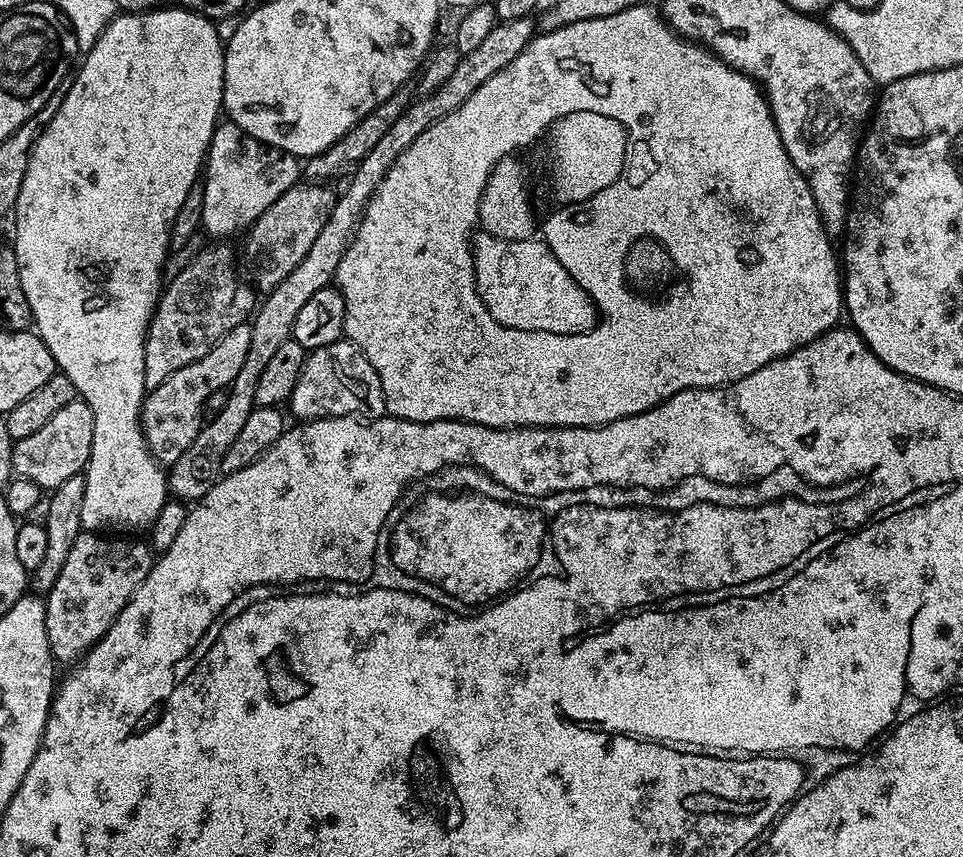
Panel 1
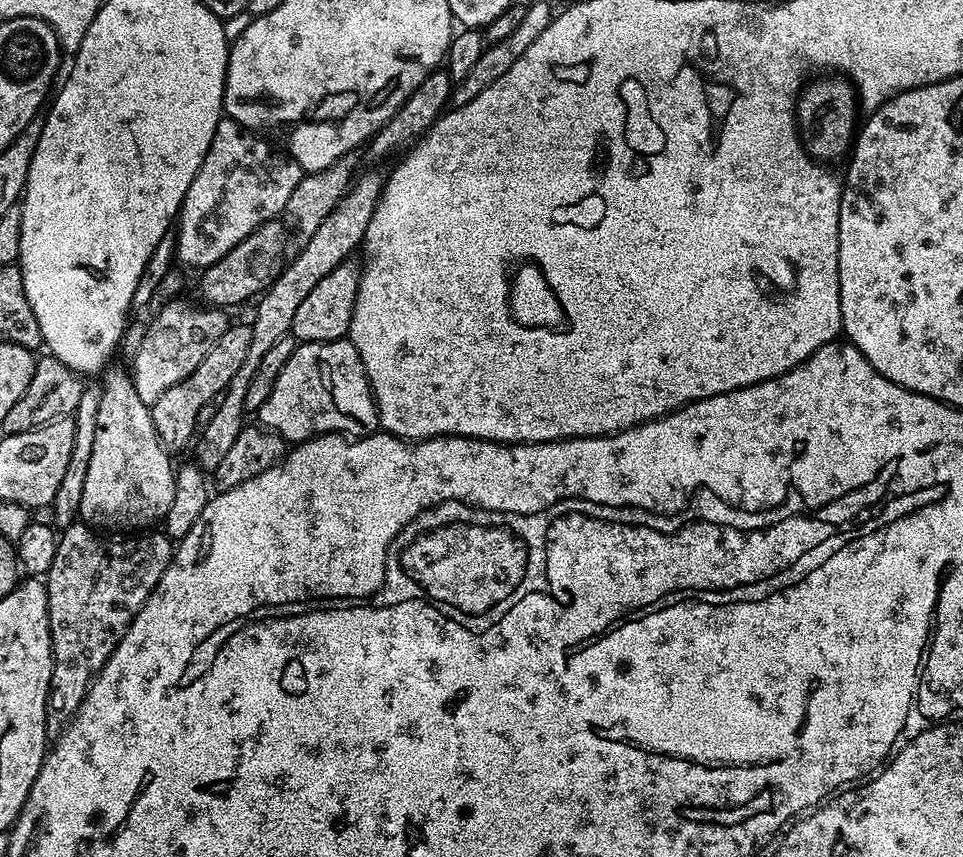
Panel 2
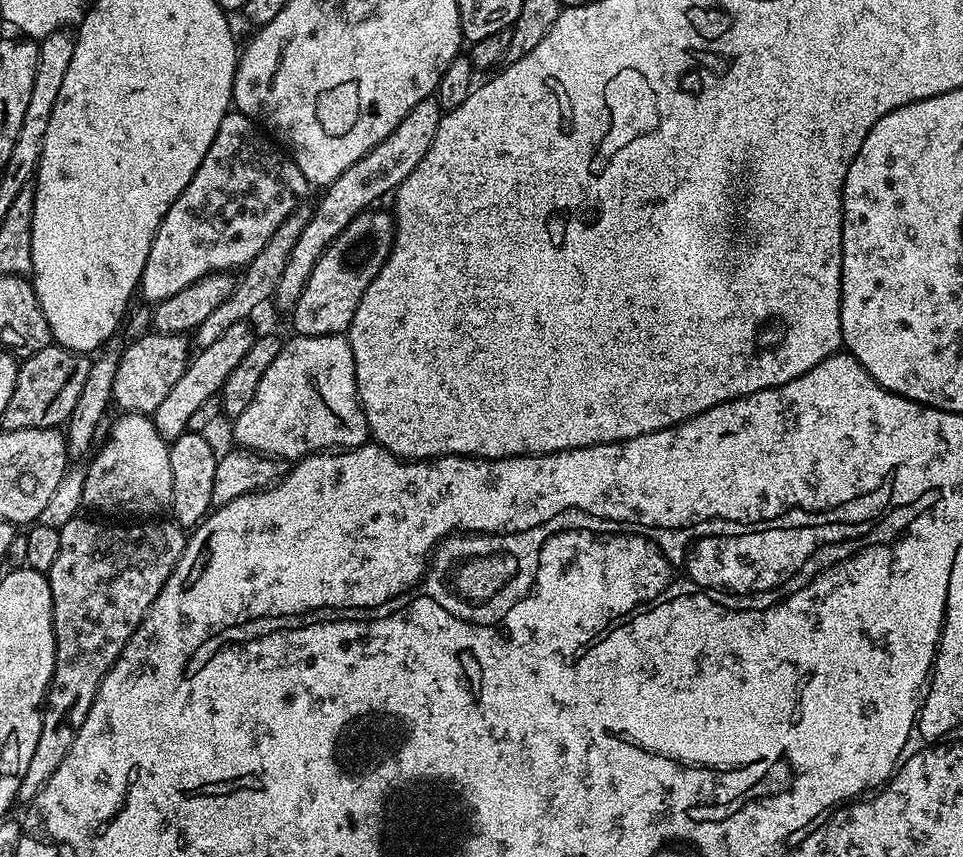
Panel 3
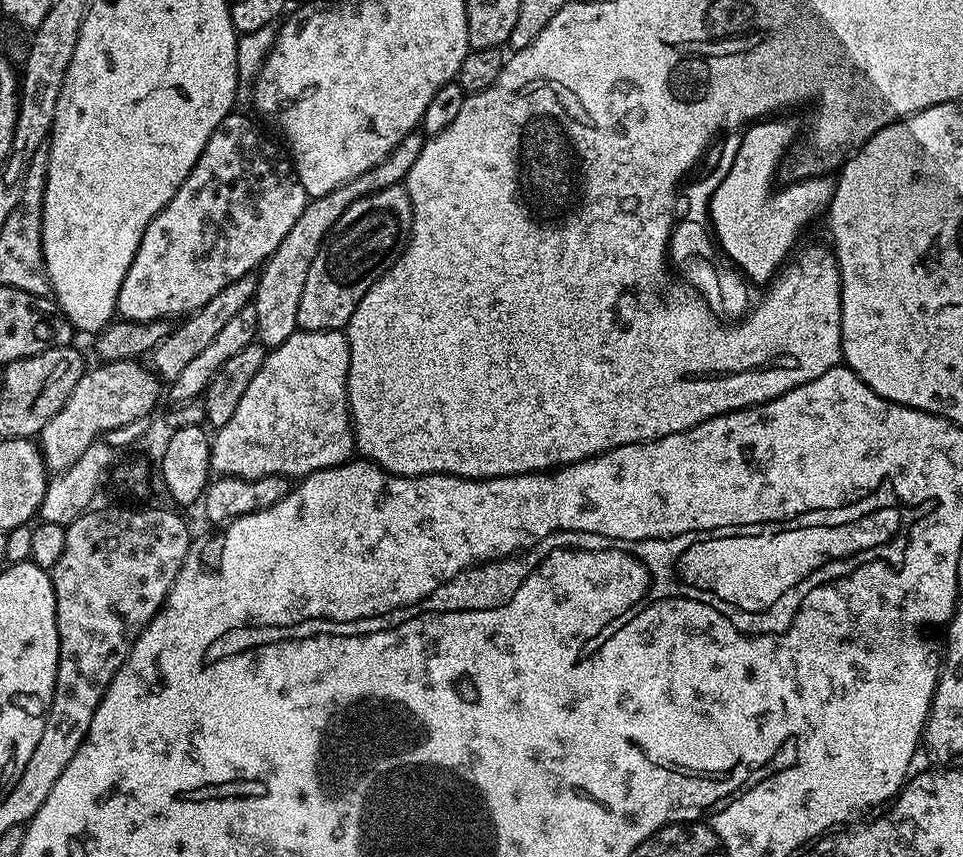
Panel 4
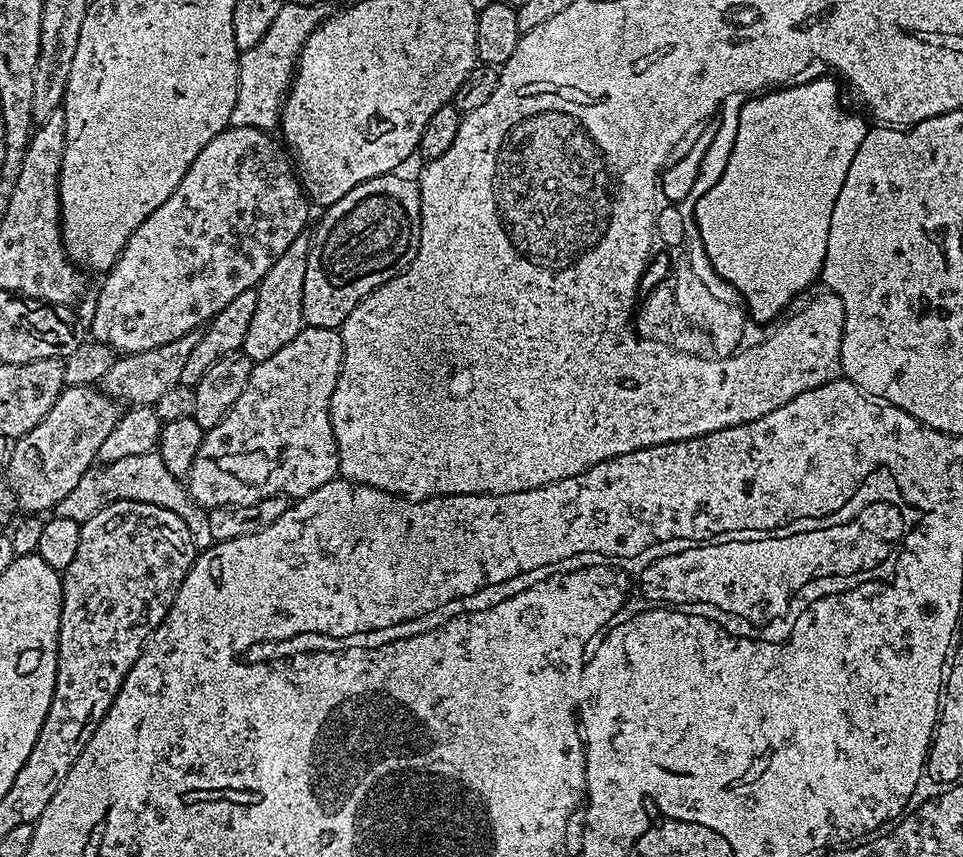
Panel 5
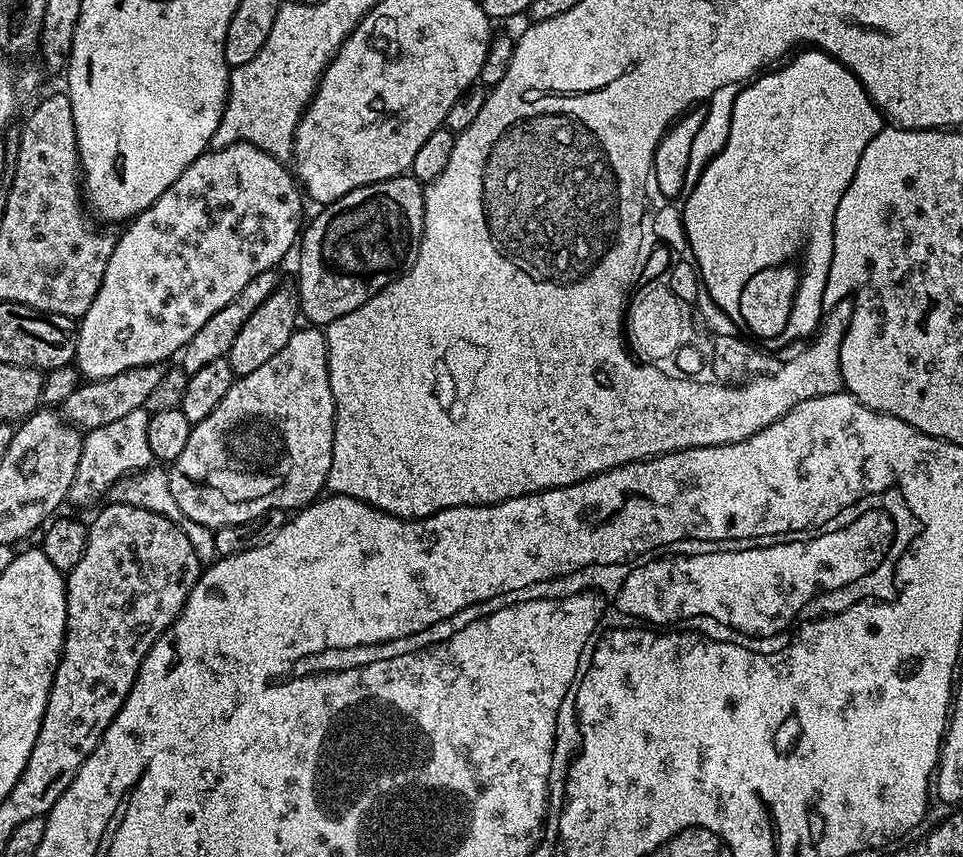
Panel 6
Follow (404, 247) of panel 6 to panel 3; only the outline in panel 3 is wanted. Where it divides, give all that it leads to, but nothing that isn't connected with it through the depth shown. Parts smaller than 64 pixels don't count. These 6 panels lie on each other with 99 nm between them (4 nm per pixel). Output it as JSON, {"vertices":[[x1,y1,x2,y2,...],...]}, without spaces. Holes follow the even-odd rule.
{"vertices":[[365,210,357,214,318,258,314,270,310,270,310,278,290,313,296,327,295,335,338,336,351,329,354,310,358,310,366,286,370,286,382,270,396,237,393,213,376,211]]}

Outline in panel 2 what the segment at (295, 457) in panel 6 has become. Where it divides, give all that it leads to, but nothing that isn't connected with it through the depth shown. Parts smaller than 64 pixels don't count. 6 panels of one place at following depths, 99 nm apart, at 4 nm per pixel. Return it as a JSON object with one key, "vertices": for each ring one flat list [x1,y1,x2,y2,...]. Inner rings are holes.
{"vertices":[[331,340,330,342,297,343,294,354,290,354,290,362,282,366,282,374,274,382,266,402,262,402,258,420,263,427,277,432,285,441,299,442,312,439,316,434,343,434,349,438,371,436,380,428,380,414,376,410,376,400,372,397,372,383,368,381,366,370,362,366,362,358,358,350,354,350,351,340],[296,396,305,396,312,407,312,428,304,424,304,416,296,412]]}

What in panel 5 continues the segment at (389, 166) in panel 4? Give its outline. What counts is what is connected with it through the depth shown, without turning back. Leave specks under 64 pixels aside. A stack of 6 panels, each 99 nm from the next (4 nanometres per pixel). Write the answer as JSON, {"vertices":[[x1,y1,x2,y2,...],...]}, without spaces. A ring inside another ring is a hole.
{"vertices":[[307,235,294,238,294,242,286,246,286,251,278,254,274,266,266,270,266,274,255,287,258,306,254,306,254,318,250,318,250,326,246,326,242,349,253,362,270,358,270,354,278,354,278,350,282,350,282,346,286,346,286,342,290,342,290,338,294,338,305,327,302,314,302,282,306,282,309,243]]}

